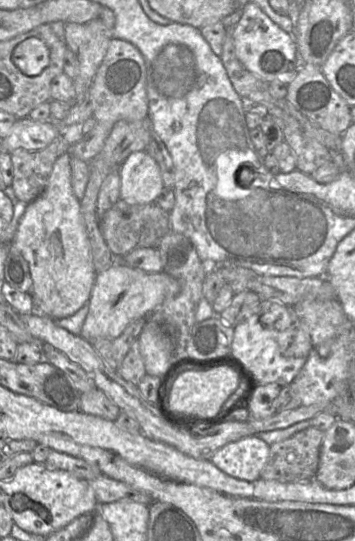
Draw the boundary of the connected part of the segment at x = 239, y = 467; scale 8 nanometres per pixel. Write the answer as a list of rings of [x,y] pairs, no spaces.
[[[258,435],[246,436],[217,450],[210,461],[225,474],[245,481],[260,478],[270,446]]]

